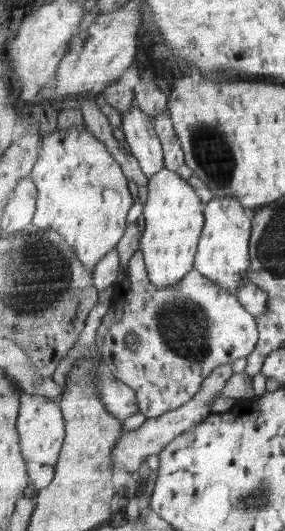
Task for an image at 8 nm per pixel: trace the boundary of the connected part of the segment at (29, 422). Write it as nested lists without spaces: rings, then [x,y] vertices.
[[[23,393],[17,426],[20,430],[23,458],[25,462],[28,462],[27,474],[29,474],[31,484],[30,492],[33,493],[33,486],[35,490],[40,490],[47,487],[54,478],[55,466],[58,464],[66,441],[67,426],[59,399],[54,400],[45,396]]]

